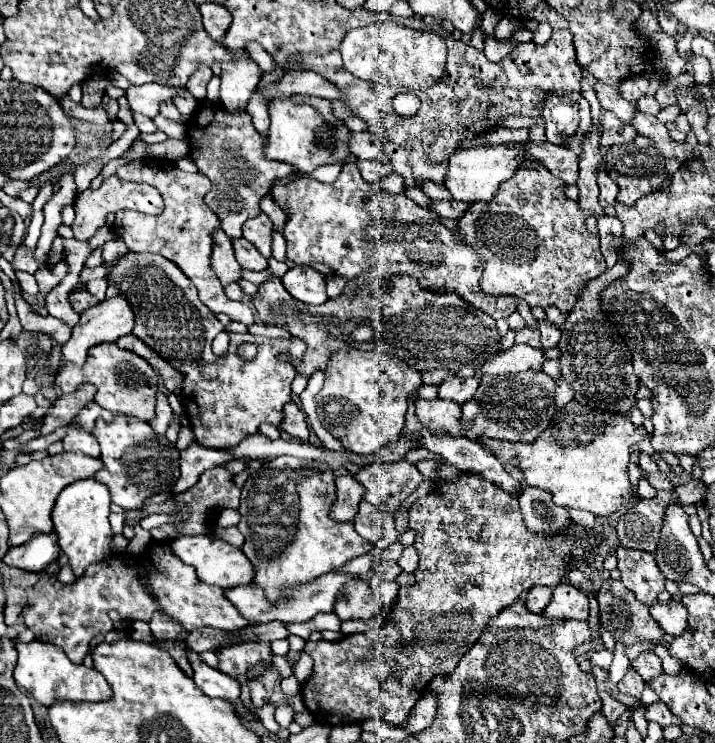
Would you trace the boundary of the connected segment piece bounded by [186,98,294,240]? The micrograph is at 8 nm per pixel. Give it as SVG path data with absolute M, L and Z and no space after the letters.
M204 98L200 100L194 114L188 118L186 140L190 146L190 158L198 172L210 178L212 190L204 196L208 208L220 218L220 228L230 240L242 238L244 220L260 214L260 200L268 192L272 180L290 176L294 168L284 162L266 158L264 136L260 136L250 122L246 112L228 112L224 106Z

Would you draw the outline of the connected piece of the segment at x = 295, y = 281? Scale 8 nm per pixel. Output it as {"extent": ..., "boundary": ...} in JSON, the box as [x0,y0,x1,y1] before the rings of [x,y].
{"extent":[282,266,328,304],"boundary":[[[294,266],[282,276],[282,284],[288,294],[300,302],[324,304],[328,300],[324,276],[310,266]]]}

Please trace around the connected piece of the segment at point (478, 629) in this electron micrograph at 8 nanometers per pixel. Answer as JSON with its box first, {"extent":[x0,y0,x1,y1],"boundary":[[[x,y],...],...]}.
{"extent":[302,474,602,726],"boundary":[[[460,474],[458,480],[454,482],[442,482],[442,484],[436,484],[434,490],[430,494],[426,494],[424,498],[416,500],[410,508],[410,514],[408,514],[408,520],[410,520],[410,528],[416,530],[416,542],[414,542],[414,548],[420,556],[420,562],[418,562],[418,568],[414,570],[414,576],[416,576],[416,582],[412,586],[404,586],[398,590],[398,596],[396,596],[396,602],[392,606],[392,612],[388,616],[388,620],[372,630],[372,632],[364,632],[364,634],[352,634],[352,636],[344,636],[342,640],[338,642],[326,642],[326,640],[320,640],[320,642],[306,642],[306,648],[304,652],[314,660],[314,668],[312,668],[312,676],[302,684],[302,696],[304,696],[304,704],[306,708],[310,710],[310,714],[314,716],[316,722],[320,724],[328,724],[328,726],[340,726],[340,724],[348,724],[348,722],[362,722],[362,720],[368,720],[368,718],[382,718],[386,720],[388,724],[394,724],[394,726],[404,726],[408,722],[408,716],[414,708],[414,704],[420,700],[420,696],[426,692],[426,686],[428,682],[438,676],[438,674],[450,674],[456,664],[462,660],[462,656],[472,648],[472,644],[476,644],[476,640],[480,638],[480,634],[484,632],[486,624],[490,618],[498,616],[498,612],[510,604],[514,604],[522,592],[530,590],[532,586],[558,586],[560,584],[560,576],[562,572],[570,572],[574,566],[572,562],[576,560],[586,560],[586,554],[588,552],[596,552],[596,544],[602,542],[602,534],[598,528],[582,528],[580,524],[574,522],[572,526],[572,532],[568,532],[568,536],[564,536],[564,540],[544,540],[544,536],[532,536],[532,532],[528,532],[524,528],[524,522],[520,520],[520,510],[516,508],[516,500],[518,496],[512,496],[508,492],[504,492],[502,488],[498,488],[496,484],[488,482],[488,480],[482,480],[482,476],[476,476],[476,474]]]}

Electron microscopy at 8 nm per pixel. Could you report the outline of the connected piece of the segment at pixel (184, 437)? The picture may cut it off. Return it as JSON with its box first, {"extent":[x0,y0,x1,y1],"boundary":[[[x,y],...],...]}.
{"extent":[176,426,194,450],"boundary":[[[182,426],[182,428],[180,428],[180,434],[178,434],[178,440],[176,440],[176,448],[178,448],[178,450],[184,450],[184,448],[190,446],[192,440],[194,440],[194,432],[192,432],[192,428]]]}

